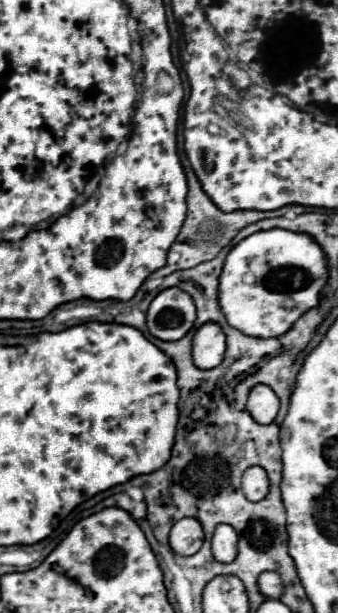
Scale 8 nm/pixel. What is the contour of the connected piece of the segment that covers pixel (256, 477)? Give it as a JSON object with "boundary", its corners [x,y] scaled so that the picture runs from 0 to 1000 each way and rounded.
{"boundary":[[[749,760],[749,763],[725,767],[719,803],[749,819],[766,819],[796,806],[796,777],[772,760]]]}

